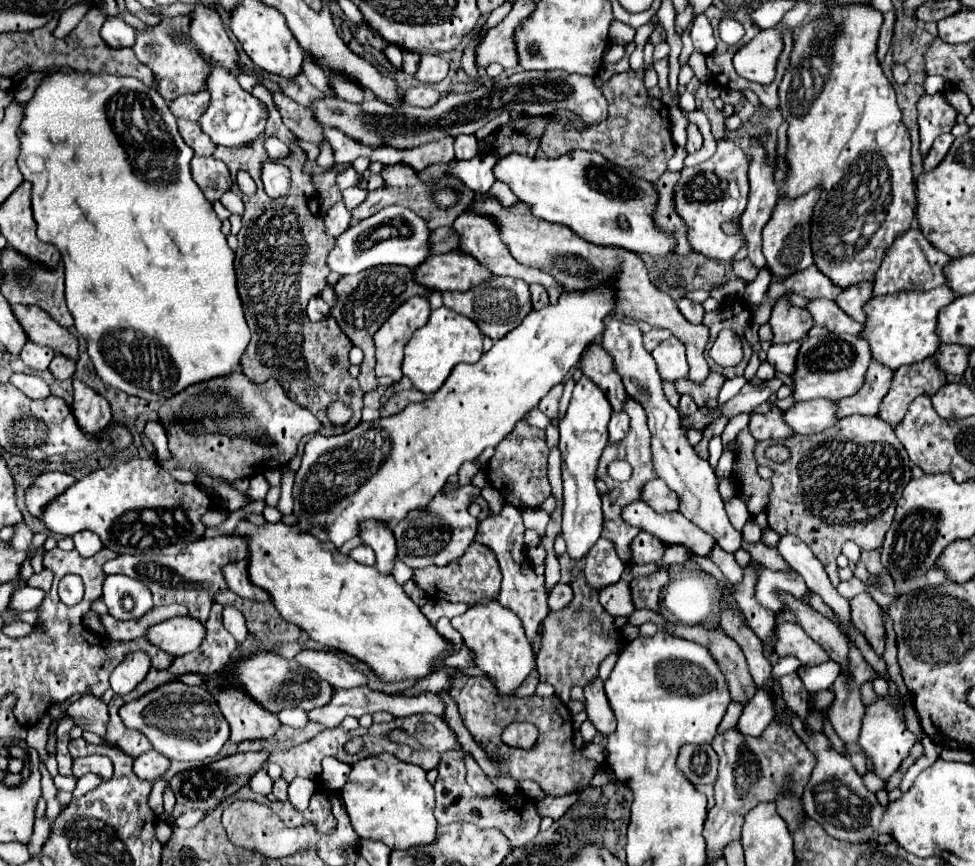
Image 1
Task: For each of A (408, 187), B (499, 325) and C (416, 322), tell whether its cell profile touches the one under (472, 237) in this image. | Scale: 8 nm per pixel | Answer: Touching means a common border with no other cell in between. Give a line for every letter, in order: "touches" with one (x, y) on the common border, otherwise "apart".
A: touches (457, 217)
B: touches (514, 277)
C: apart

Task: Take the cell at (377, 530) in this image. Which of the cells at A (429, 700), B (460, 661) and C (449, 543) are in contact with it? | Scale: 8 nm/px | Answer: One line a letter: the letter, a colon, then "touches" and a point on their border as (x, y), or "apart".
A: apart
B: apart
C: touches (395, 541)

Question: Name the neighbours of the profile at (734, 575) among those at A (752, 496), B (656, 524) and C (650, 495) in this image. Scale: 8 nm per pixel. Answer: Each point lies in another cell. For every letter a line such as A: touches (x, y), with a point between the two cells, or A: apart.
A: apart
B: touches (711, 550)
C: apart

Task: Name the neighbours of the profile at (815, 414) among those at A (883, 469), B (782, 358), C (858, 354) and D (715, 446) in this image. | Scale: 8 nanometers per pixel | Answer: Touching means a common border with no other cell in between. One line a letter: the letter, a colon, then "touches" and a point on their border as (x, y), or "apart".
A: touches (819, 431)
B: apart
C: touches (818, 398)
D: apart

